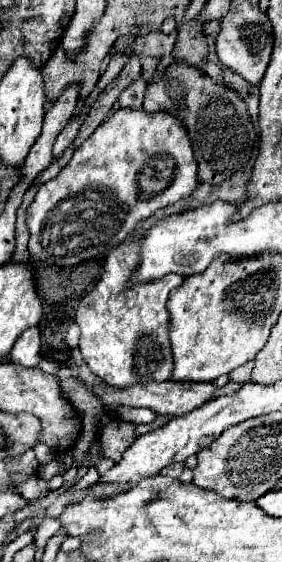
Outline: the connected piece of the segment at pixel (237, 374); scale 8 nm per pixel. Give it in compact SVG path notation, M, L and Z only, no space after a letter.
M246 362L246 364L242 364L240 368L234 368L228 376L230 376L232 382L246 384L246 382L250 382L250 372L252 372L252 368L254 368L254 362Z

